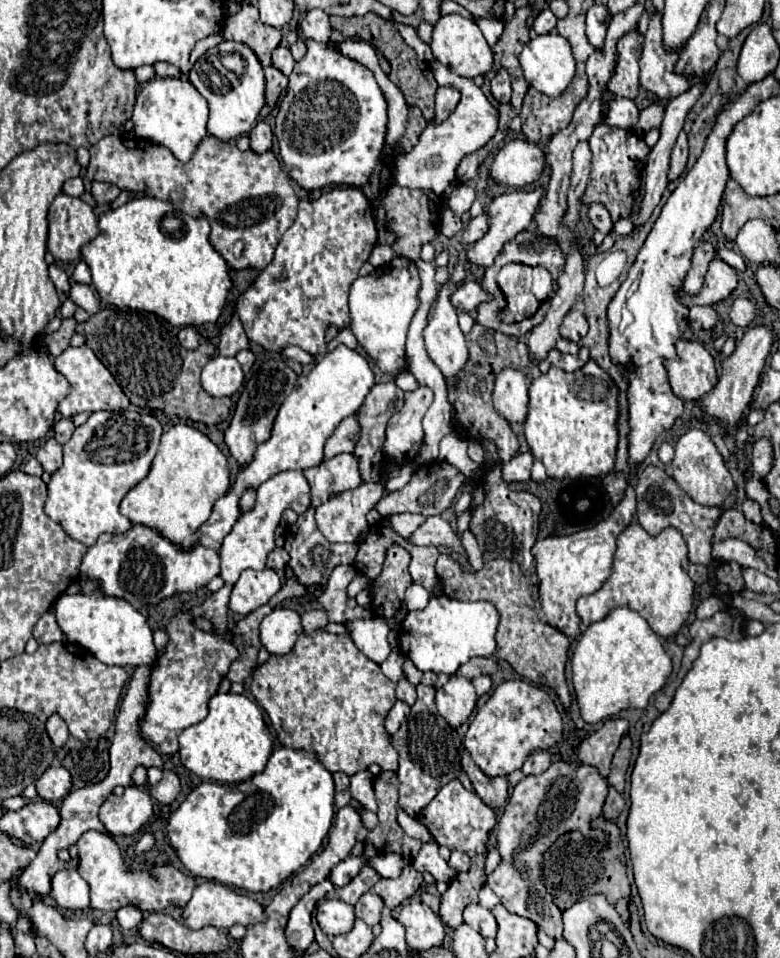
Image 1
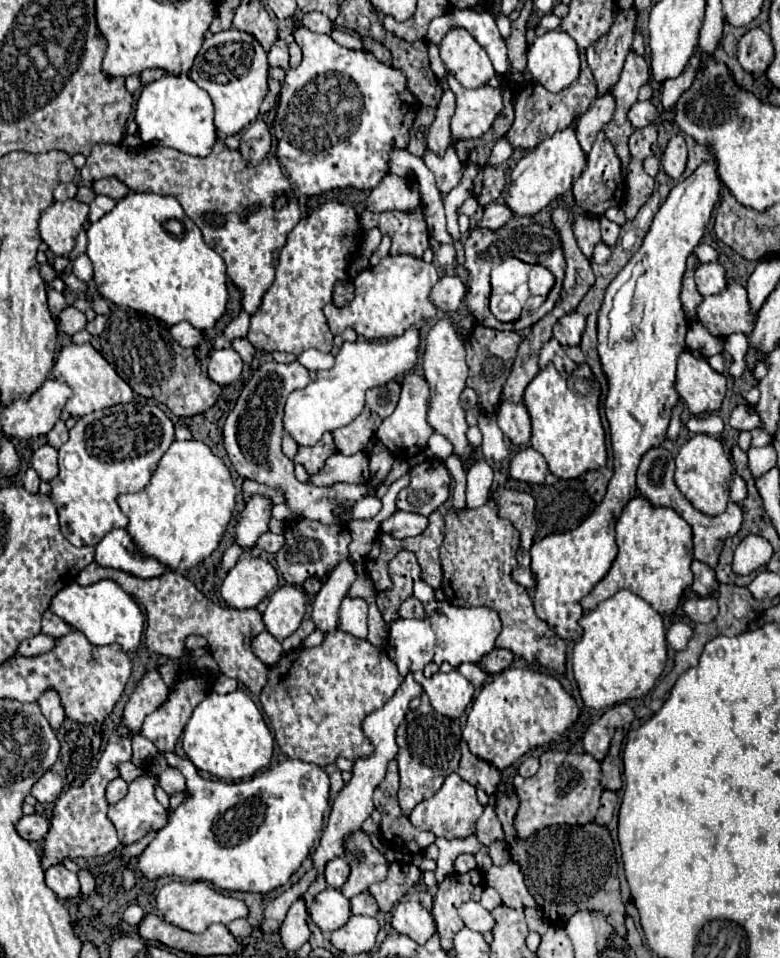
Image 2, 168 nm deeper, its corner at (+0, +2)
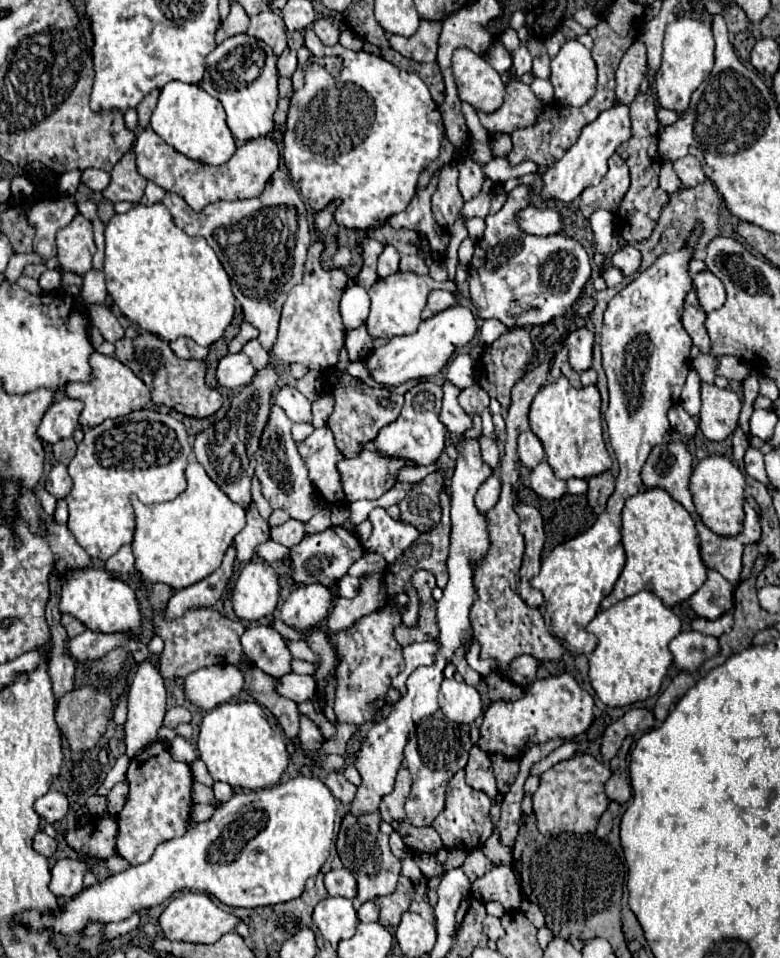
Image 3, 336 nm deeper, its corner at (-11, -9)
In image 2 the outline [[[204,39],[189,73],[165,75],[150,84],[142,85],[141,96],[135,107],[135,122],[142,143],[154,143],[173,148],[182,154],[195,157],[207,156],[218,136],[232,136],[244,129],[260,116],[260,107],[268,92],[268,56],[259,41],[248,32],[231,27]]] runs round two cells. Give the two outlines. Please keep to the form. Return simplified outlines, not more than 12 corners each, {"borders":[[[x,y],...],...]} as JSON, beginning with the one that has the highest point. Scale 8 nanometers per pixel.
{"borders":[[[231,27],[204,39],[188,73],[219,136],[260,116],[268,56]],[[188,73],[142,85],[142,143],[207,156],[218,138],[209,94]]]}

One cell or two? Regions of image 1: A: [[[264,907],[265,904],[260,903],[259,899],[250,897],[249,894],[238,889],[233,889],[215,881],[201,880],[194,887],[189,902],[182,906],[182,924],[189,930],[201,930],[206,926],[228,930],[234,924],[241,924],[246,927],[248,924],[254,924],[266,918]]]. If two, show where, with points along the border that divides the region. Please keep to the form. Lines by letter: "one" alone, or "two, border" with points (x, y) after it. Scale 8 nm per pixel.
A: one

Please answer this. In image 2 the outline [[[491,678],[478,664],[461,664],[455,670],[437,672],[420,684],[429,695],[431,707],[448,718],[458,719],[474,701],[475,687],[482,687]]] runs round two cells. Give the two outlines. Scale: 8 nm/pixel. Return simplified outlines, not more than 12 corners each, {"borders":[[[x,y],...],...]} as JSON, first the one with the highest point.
{"borders":[[[461,664],[461,672],[474,688],[491,678],[478,664]],[[459,670],[437,672],[420,684],[431,707],[458,719],[474,701]]]}

